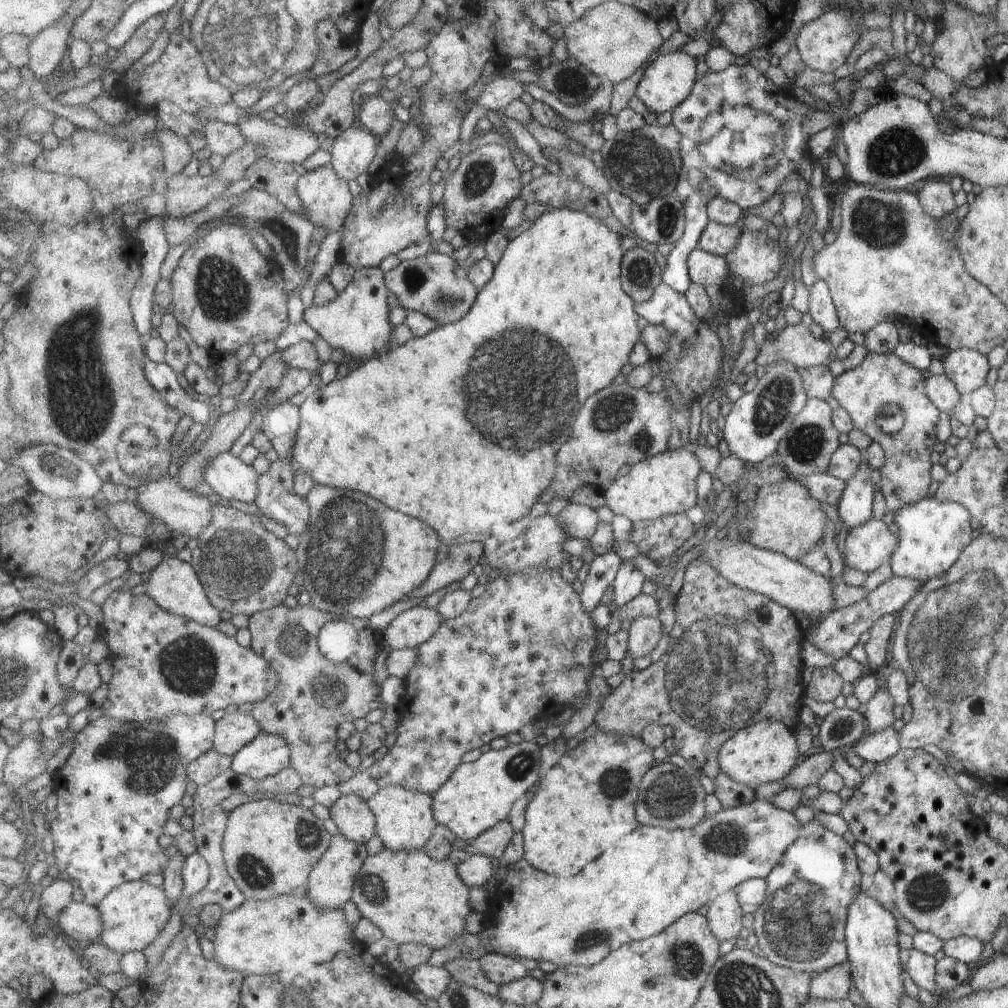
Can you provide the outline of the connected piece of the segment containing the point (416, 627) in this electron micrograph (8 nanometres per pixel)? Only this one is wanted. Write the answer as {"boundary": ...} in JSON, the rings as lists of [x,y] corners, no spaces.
{"boundary":[[[416,605],[398,616],[384,633],[384,645],[394,650],[417,649],[440,630],[446,620],[438,608]]]}

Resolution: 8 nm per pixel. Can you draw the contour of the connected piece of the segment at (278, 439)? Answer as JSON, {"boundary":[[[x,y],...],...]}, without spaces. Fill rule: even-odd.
{"boundary":[[[290,401],[282,402],[264,418],[262,430],[275,446],[279,459],[295,462],[294,452],[302,422],[301,407]]]}

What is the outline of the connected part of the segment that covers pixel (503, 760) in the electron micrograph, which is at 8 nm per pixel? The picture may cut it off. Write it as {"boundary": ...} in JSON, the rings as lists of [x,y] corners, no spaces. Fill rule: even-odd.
{"boundary":[[[524,740],[517,745],[512,743],[508,748],[502,750],[493,749],[484,753],[477,761],[460,766],[456,774],[451,776],[451,779],[434,795],[433,808],[440,828],[447,827],[462,840],[471,842],[494,828],[499,822],[508,819],[515,810],[515,804],[541,784],[542,747],[535,740]]]}

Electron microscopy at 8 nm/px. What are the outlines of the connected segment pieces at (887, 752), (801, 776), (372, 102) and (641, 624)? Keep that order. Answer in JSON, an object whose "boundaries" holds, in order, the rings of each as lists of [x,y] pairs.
{"boundaries":[[[[890,726],[878,732],[864,734],[851,747],[865,762],[877,763],[890,758],[902,749],[899,735],[900,733],[893,726]]],[[[831,751],[803,757],[796,768],[784,779],[787,782],[787,788],[802,789],[810,784],[818,784],[822,776],[832,769],[833,761]]],[[[381,95],[364,99],[363,105],[358,109],[359,123],[379,138],[383,138],[390,132],[395,118],[396,113],[390,106],[390,101],[383,100]]],[[[640,617],[632,622],[629,654],[634,658],[646,658],[658,649],[664,638],[664,624],[660,618]]]]}

